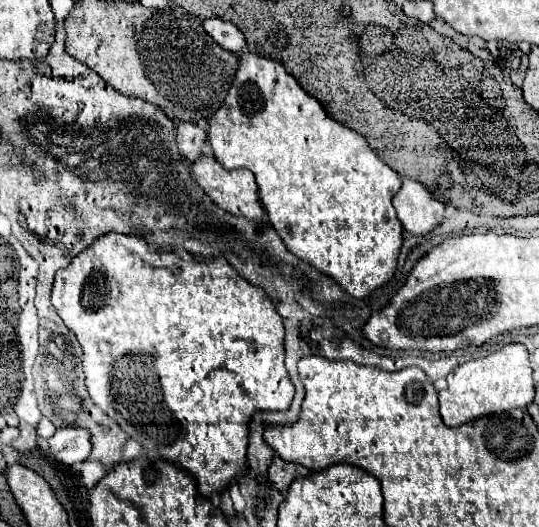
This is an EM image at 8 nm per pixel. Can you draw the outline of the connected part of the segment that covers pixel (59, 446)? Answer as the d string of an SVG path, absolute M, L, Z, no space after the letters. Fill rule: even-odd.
M65 427L57 429L57 433L47 441L45 459L63 463L63 465L75 465L89 457L91 443L87 431L79 427Z

